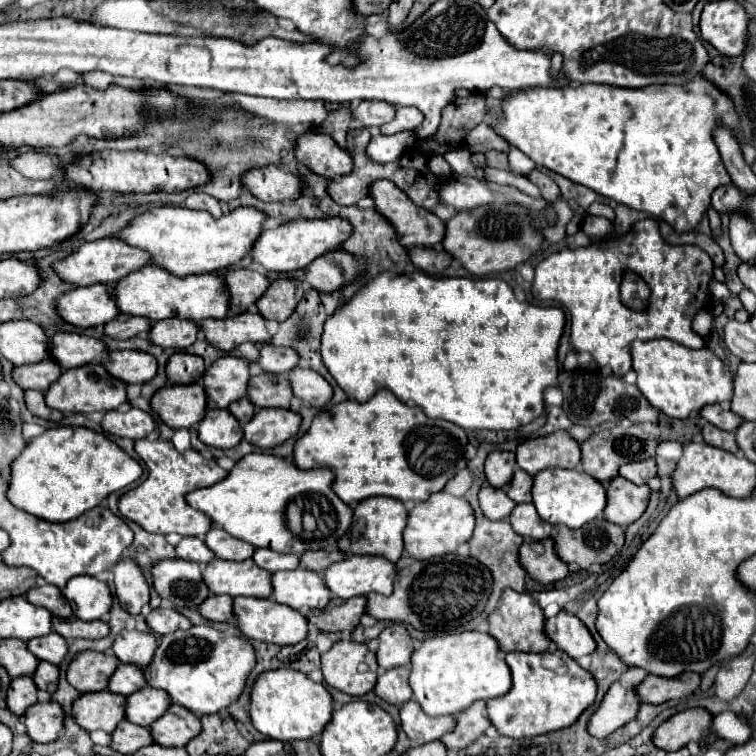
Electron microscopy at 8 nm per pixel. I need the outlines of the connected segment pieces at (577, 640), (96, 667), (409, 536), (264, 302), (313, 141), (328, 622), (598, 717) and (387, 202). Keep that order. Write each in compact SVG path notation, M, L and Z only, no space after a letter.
M559 612L557 616L549 618L545 622L545 632L557 644L557 648L575 660L583 654L591 654L597 646L587 626L577 616L571 616L567 612Z
M81 652L77 658L69 664L67 670L67 680L73 688L79 692L99 692L107 690L109 678L113 676L119 660L111 654L101 654L101 652Z
M437 492L433 498L415 504L409 512L405 528L405 548L413 558L433 558L447 552L455 552L459 544L467 542L475 528L475 512L465 498L451 496L449 492Z
M283 278L283 280L271 282L269 290L263 294L263 298L259 298L257 306L263 318L283 322L293 314L301 298L303 298L303 290L299 282Z
M307 132L295 144L297 162L305 162L315 174L337 178L353 170L353 154L341 148L331 136L321 132Z
M357 596L323 610L311 610L307 618L325 632L353 632L359 626L361 616L365 614L365 606L367 598Z
M617 680L605 694L599 710L591 716L589 732L597 738L605 738L625 722L637 718L639 708L641 708L641 700L635 686L623 686Z
M381 180L375 182L373 190L369 190L371 198L375 200L375 210L381 212L397 230L399 234L399 242L405 248L415 248L415 246L437 246L443 242L445 238L445 222L439 220L433 212L417 206L399 186L395 186L389 180Z

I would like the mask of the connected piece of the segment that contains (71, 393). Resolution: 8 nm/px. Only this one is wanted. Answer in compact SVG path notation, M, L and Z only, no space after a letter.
M87 364L73 370L65 370L61 378L53 382L45 392L45 402L49 408L61 410L61 412L91 414L97 410L117 410L121 404L127 402L127 384L111 378L101 364Z

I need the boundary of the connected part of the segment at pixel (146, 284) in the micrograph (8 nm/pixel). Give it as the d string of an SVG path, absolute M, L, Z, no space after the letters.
M157 264L143 266L137 272L121 278L115 290L117 306L125 314L147 316L151 322L163 318L193 318L197 322L205 318L225 318L229 314L229 290L217 274L193 274L175 276Z

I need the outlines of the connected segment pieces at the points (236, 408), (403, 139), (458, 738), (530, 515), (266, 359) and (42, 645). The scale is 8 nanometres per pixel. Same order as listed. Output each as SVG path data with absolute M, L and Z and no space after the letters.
M241 398L229 406L229 412L241 422L241 426L245 426L255 416L255 406L251 404L249 398Z
M411 130L397 132L397 134L391 134L391 136L377 134L375 138L371 138L371 142L367 146L367 154L377 162L393 162L407 148L411 148L415 142L417 142L417 136Z
M477 700L473 706L463 710L457 716L457 726L451 734L445 734L441 740L449 750L461 750L467 748L471 742L475 742L479 736L485 734L485 730L491 726L485 702Z
M517 504L515 510L509 516L509 522L513 526L513 530L521 536L529 536L535 540L545 540L551 536L551 528L549 522L545 522L537 510L533 508L533 504Z
M265 344L259 352L259 364L263 366L265 372L273 372L273 374L281 374L281 372L289 372L299 364L299 354L297 350L289 348L289 346L273 346L273 344Z
M51 632L51 634L47 634L47 636L29 640L29 650L31 650L39 660L47 660L47 662L53 662L53 664L61 664L63 658L67 656L69 644L67 644L65 638L61 638L59 634Z

